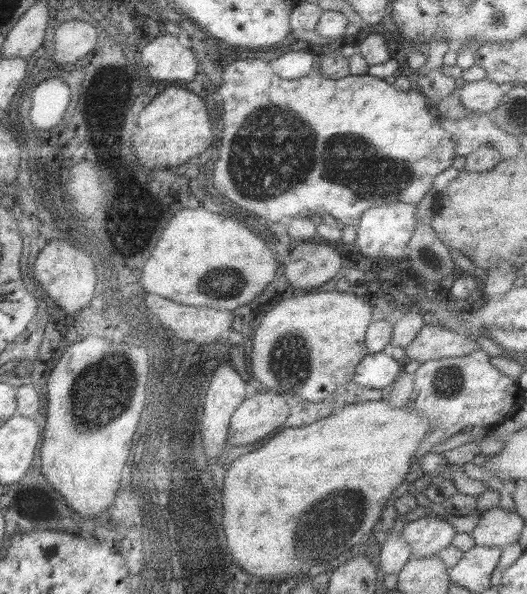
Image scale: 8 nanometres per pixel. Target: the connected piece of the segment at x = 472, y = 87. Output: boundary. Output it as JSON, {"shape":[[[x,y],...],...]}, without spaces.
{"shape":[[[477,80],[464,83],[455,89],[460,104],[469,112],[490,114],[491,110],[500,102],[504,91],[511,84],[496,84],[489,80]]]}

